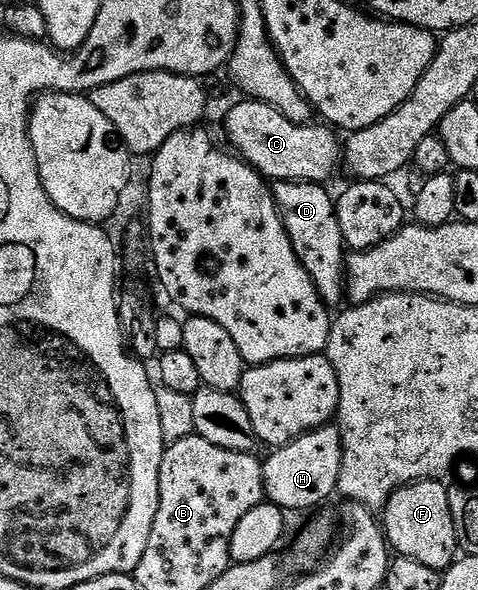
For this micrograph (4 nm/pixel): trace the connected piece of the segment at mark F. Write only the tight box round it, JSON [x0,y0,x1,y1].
[380,480,459,571]

